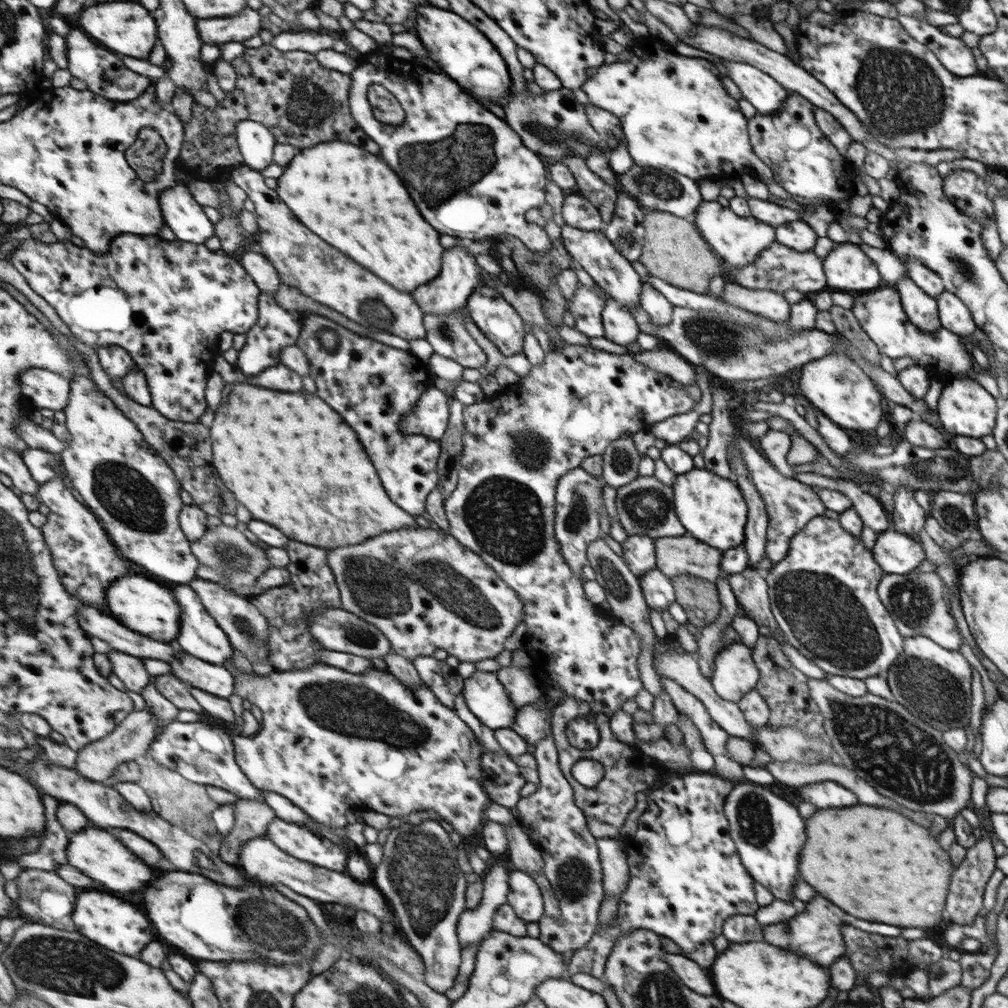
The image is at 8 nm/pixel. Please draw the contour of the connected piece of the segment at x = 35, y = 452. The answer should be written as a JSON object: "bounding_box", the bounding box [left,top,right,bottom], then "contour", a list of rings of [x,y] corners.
{"bounding_box":[23,448,66,485],"contour":[[[31,448],[24,453],[23,457],[40,485],[65,477],[63,468],[66,469],[66,466],[61,454],[48,452],[48,450],[40,448]]]}

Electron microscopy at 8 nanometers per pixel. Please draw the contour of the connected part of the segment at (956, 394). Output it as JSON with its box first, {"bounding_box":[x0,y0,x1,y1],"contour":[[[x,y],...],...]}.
{"bounding_box":[938,378,996,438],"contour":[[[956,378],[944,385],[941,396],[938,399],[938,414],[945,430],[950,435],[969,436],[979,438],[992,434],[996,419],[996,397],[993,393],[970,378]]]}

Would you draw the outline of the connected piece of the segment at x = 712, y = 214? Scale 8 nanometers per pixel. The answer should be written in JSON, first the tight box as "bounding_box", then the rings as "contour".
{"bounding_box":[691,202,776,269],"contour":[[[702,202],[691,219],[698,228],[702,228],[701,235],[706,236],[706,240],[713,245],[714,252],[722,256],[728,268],[742,269],[754,264],[760,252],[776,241],[772,226],[752,215],[740,218],[729,207],[723,208],[718,202]]]}

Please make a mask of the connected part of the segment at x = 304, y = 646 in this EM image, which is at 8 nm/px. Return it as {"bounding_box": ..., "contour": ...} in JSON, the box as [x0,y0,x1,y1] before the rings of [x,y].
{"bounding_box":[250,542,343,672],"contour":[[[292,542],[287,549],[292,558],[292,564],[288,567],[290,583],[275,585],[262,595],[250,597],[270,624],[270,663],[275,670],[283,672],[313,668],[322,663],[326,649],[311,632],[311,619],[322,609],[343,608],[341,586],[328,560],[328,550],[302,542]]]}

